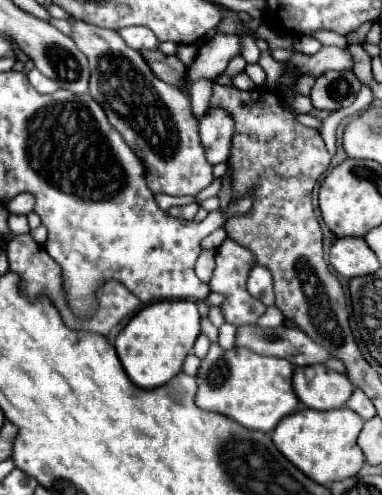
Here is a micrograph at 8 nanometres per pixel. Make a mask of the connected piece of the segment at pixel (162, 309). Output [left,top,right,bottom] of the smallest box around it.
[115,301,201,389]

